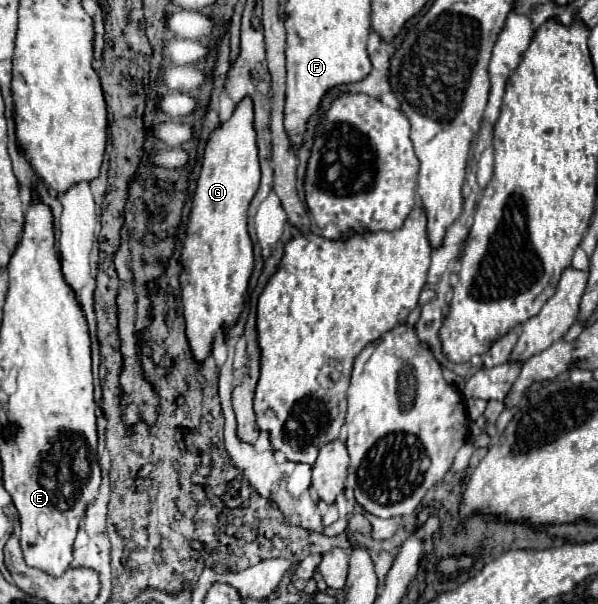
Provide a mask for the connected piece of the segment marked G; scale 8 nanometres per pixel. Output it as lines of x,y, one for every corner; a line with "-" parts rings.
243,97
233,115
215,127
203,153
203,165
193,195
187,235
181,251
181,295
187,337
197,361
203,361
215,333
235,325
253,271
253,243
247,233
247,209
259,187
259,151
253,127
253,101

